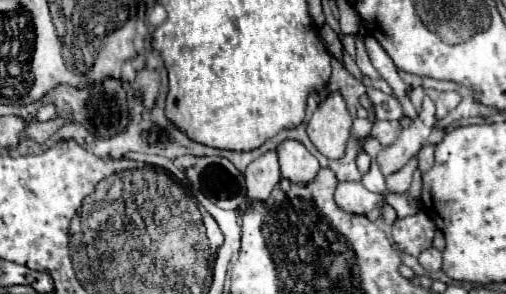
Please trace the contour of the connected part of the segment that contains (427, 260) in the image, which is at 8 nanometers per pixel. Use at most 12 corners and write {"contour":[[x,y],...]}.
{"contour":[[427,248],[417,256],[427,272],[441,270],[441,252]]}

